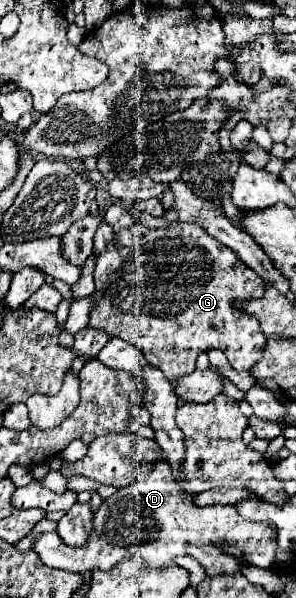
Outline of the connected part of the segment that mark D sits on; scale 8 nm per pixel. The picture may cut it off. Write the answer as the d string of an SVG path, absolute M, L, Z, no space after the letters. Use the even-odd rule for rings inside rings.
M167 462L155 464L147 476L105 498L91 524L91 534L83 546L71 548L63 544L57 532L47 532L37 538L33 550L43 564L51 568L93 572L109 570L131 556L139 556L151 568L167 568L169 564L175 564L177 556L189 556L189 546L217 548L219 552L245 562L247 544L275 538L275 526L271 522L243 520L233 506L195 506L187 492L173 486L173 470Z

